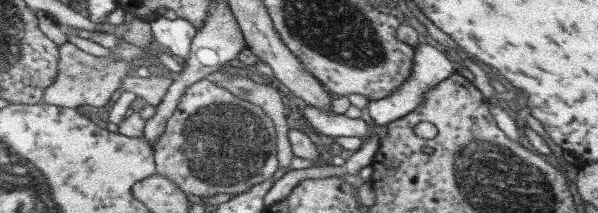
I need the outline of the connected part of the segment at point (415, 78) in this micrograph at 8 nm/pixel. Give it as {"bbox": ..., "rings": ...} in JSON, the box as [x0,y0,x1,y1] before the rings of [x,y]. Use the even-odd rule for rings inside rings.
{"bbox":[368,44,456,126],"rings":[[[419,44],[415,47],[415,67],[413,68],[411,77],[408,77],[407,81],[401,87],[397,88],[397,91],[391,92],[386,98],[379,101],[370,100],[368,103],[370,118],[375,124],[380,126],[385,126],[399,118],[404,118],[404,116],[416,110],[421,104],[424,104],[424,94],[456,73],[456,68],[456,63],[448,60],[448,57],[446,58],[438,48],[434,48],[430,44]]]}

